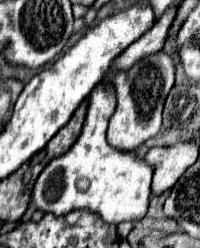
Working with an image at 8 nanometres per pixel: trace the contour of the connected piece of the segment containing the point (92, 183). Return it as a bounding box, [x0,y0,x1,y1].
[31,81,153,223]

